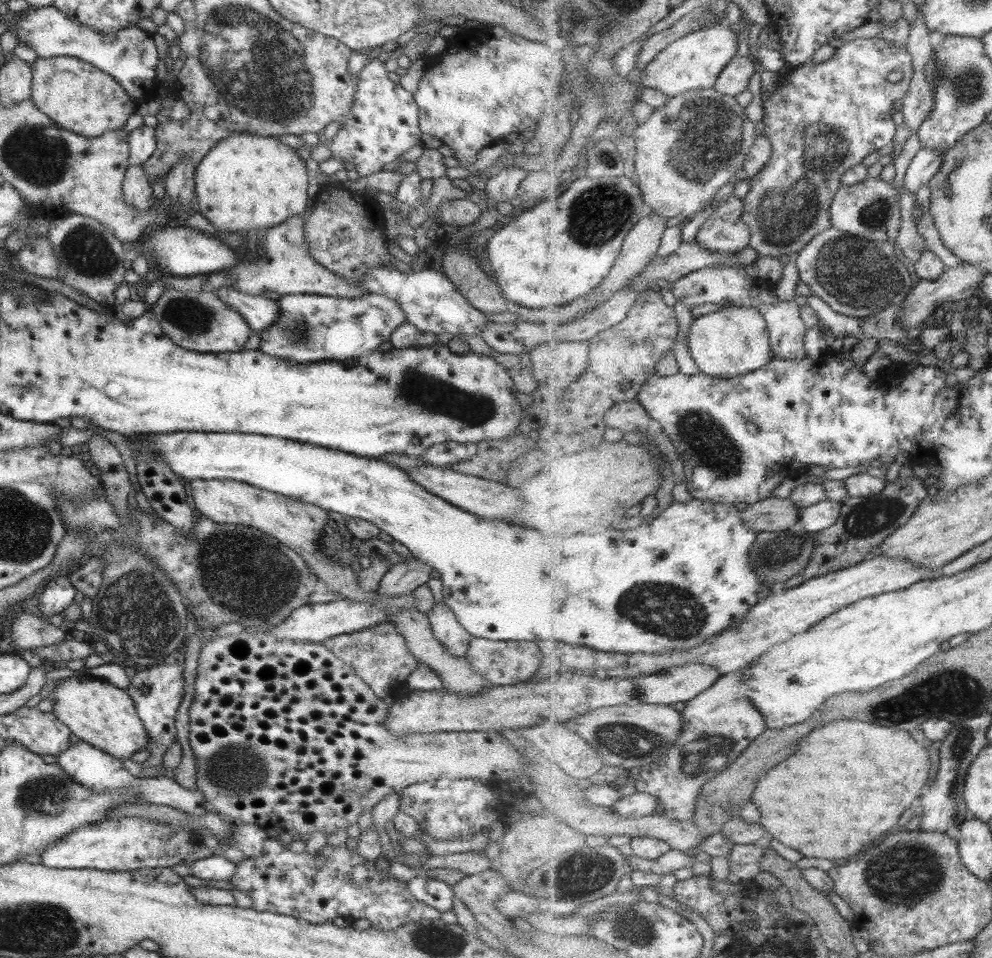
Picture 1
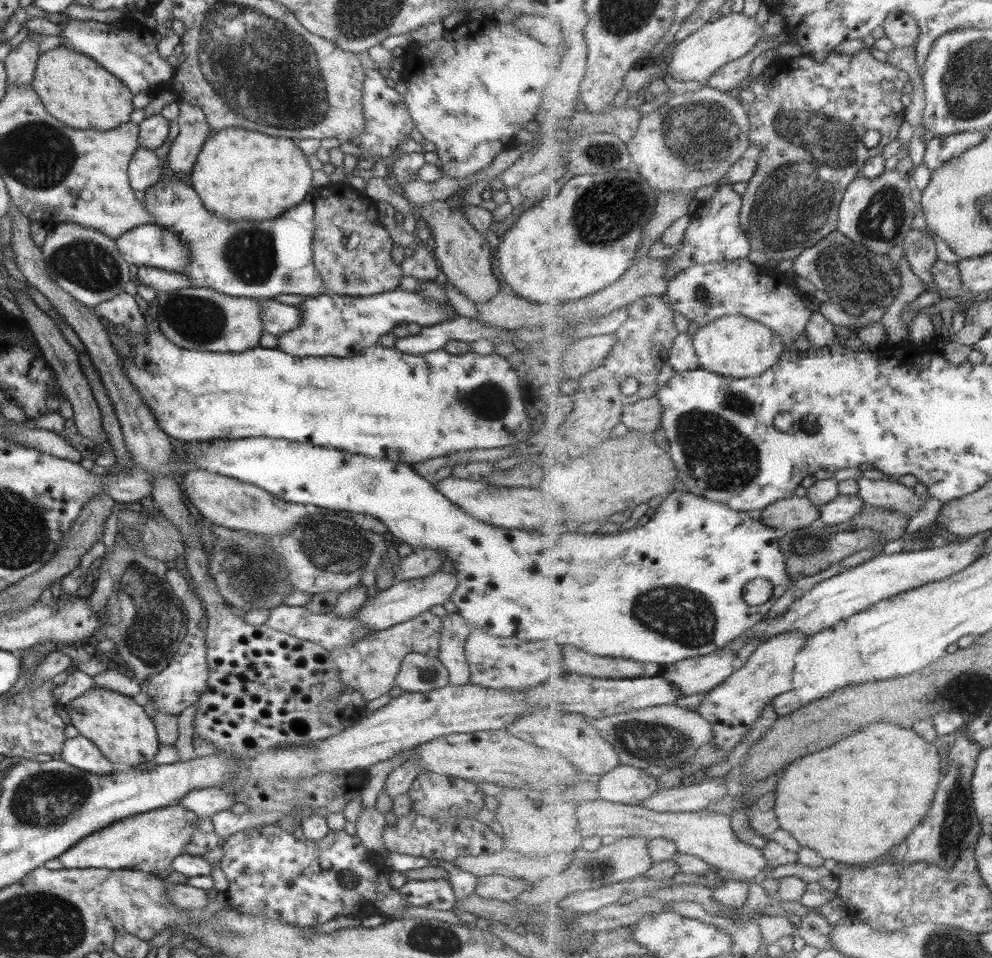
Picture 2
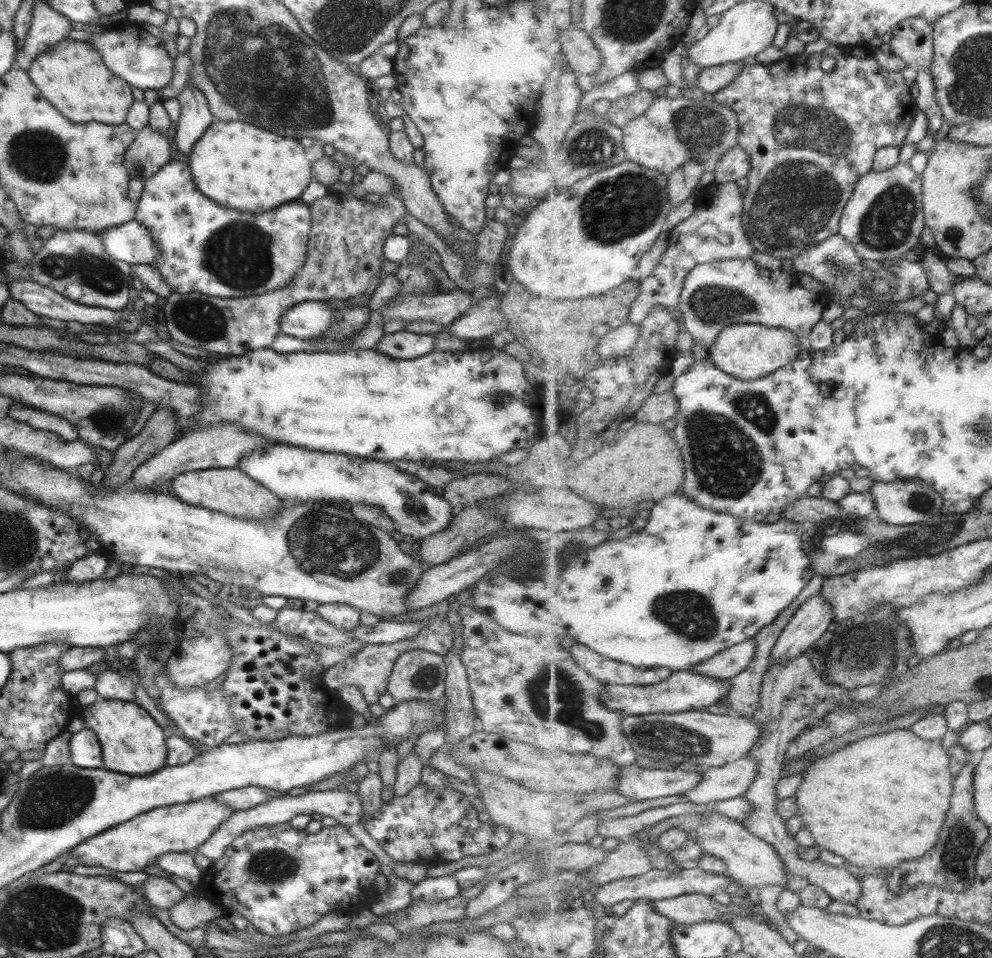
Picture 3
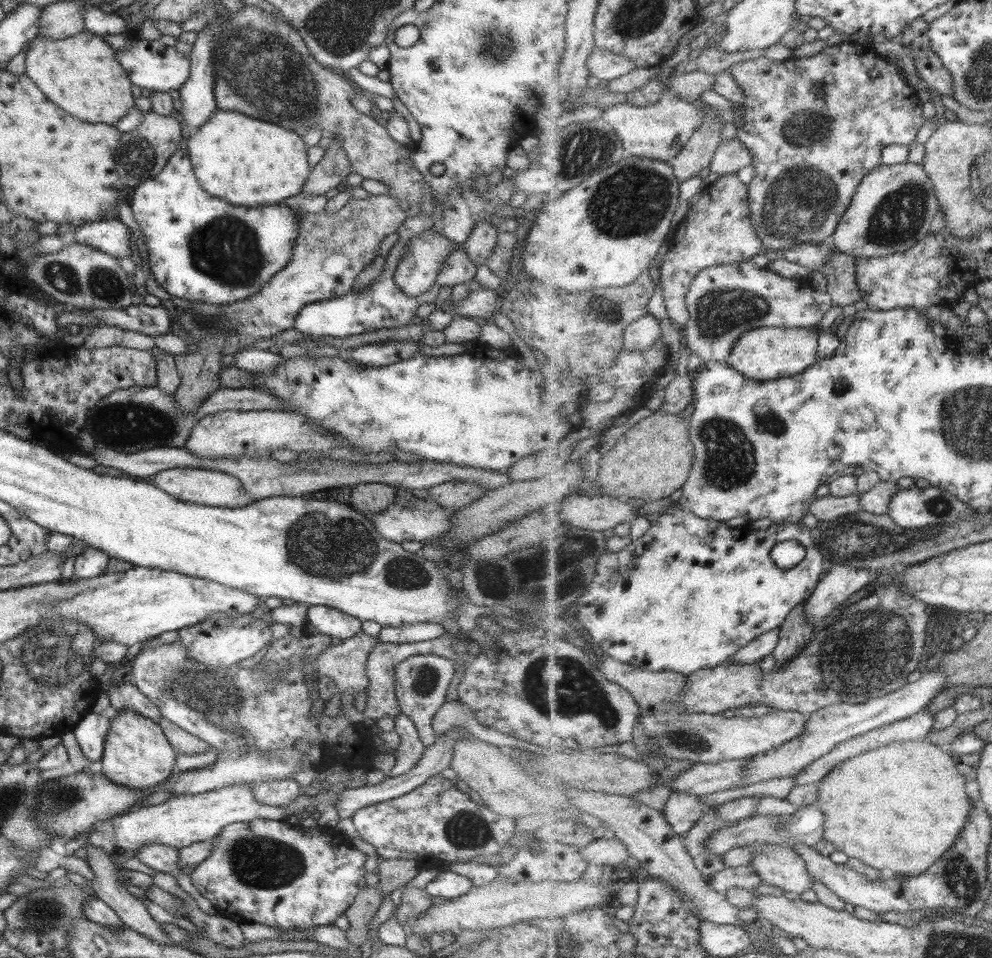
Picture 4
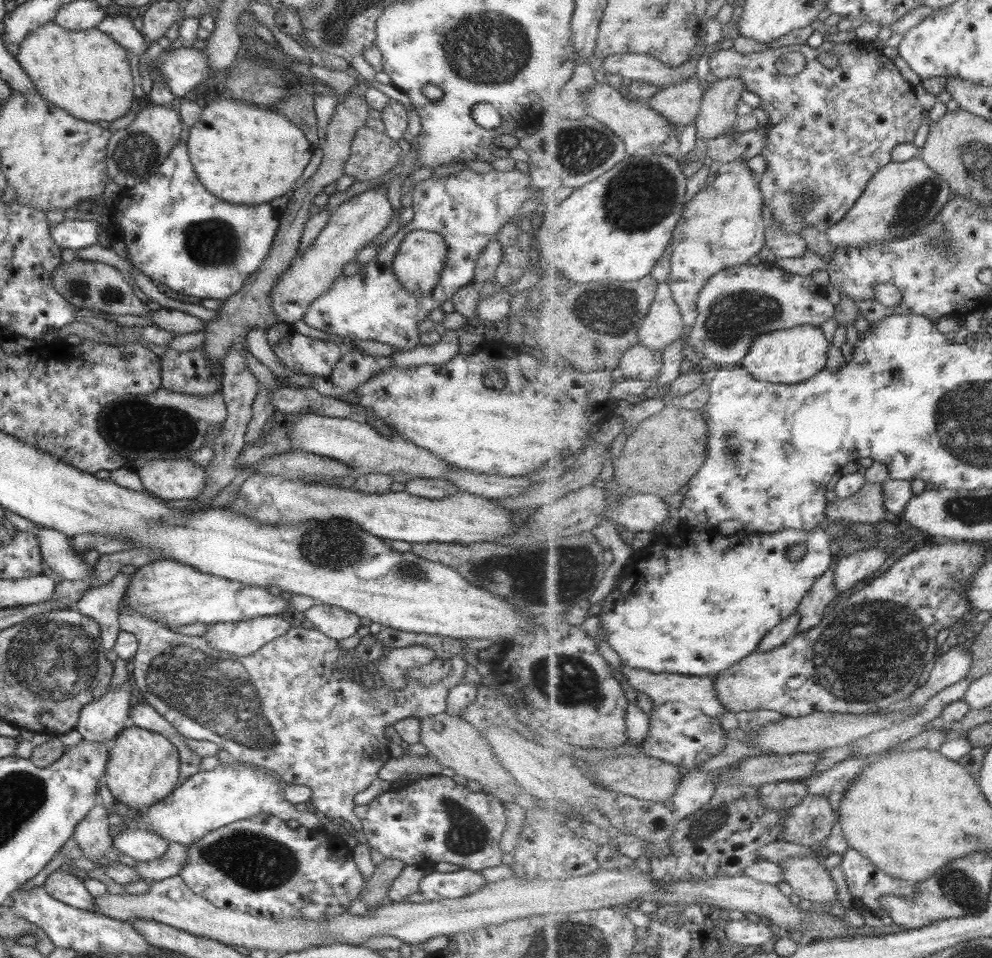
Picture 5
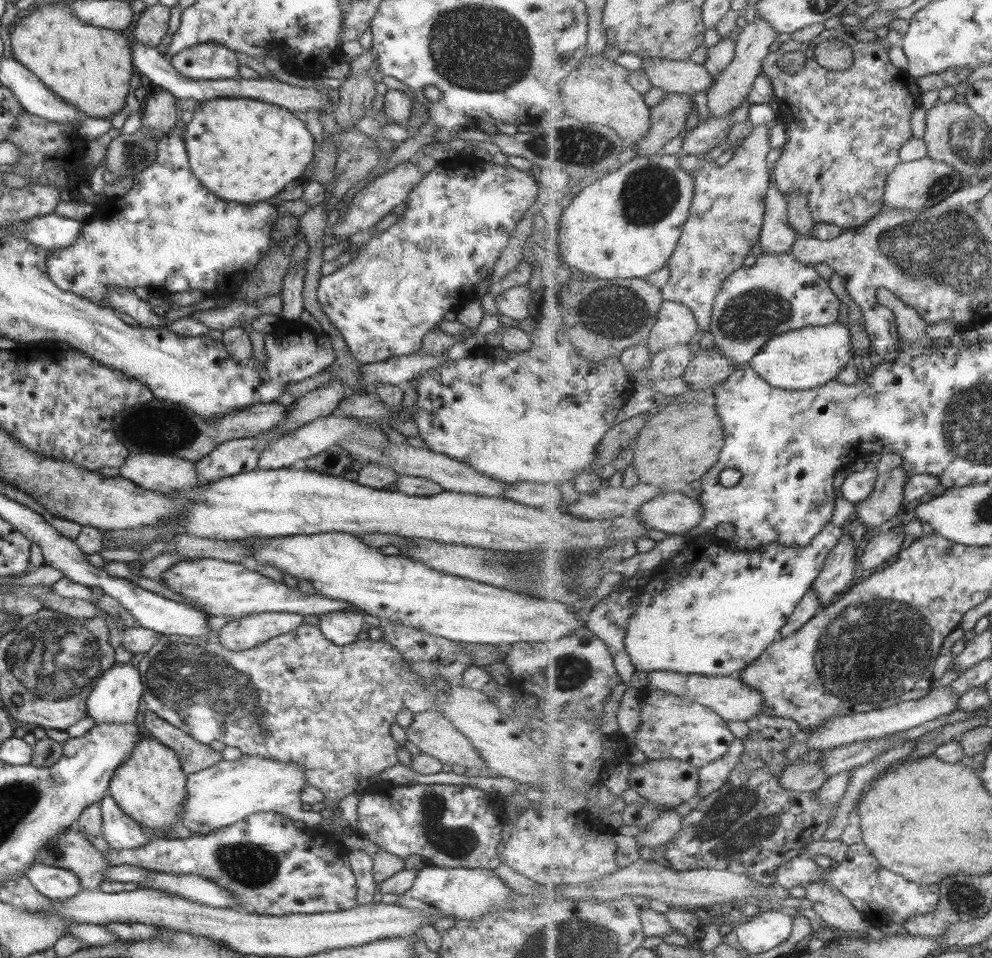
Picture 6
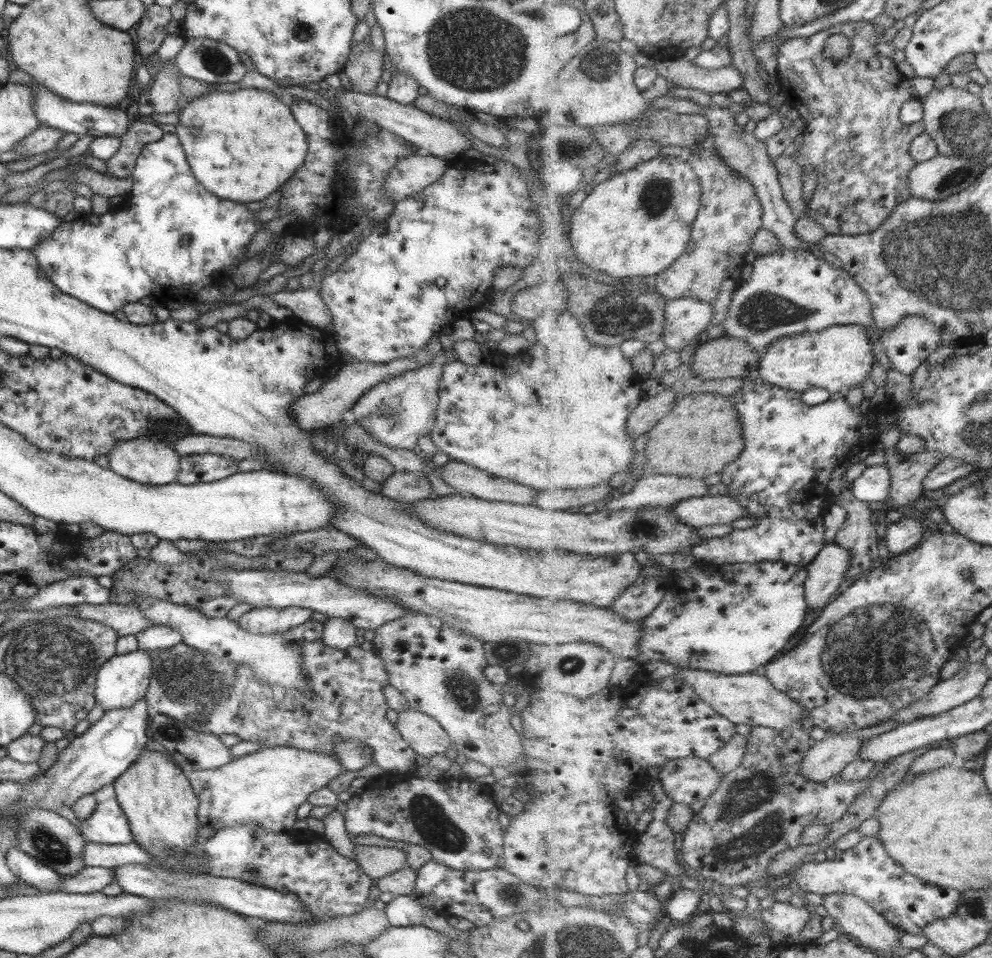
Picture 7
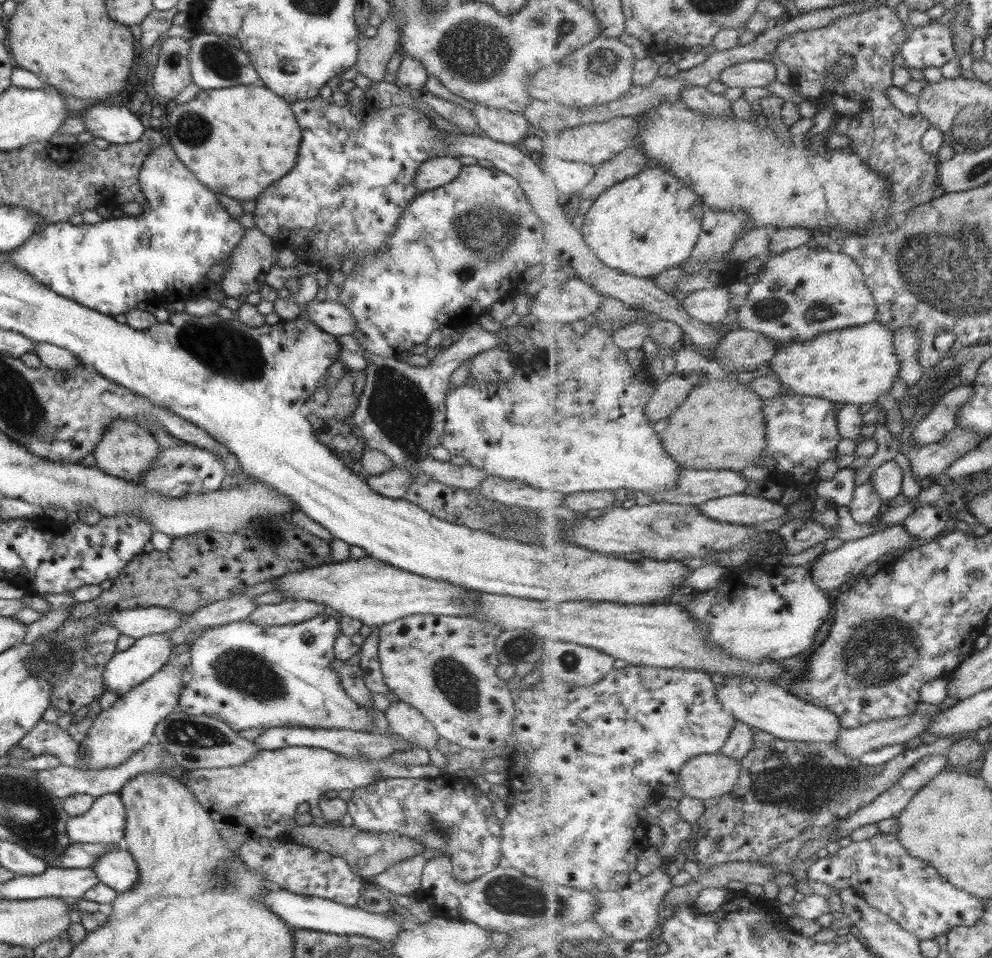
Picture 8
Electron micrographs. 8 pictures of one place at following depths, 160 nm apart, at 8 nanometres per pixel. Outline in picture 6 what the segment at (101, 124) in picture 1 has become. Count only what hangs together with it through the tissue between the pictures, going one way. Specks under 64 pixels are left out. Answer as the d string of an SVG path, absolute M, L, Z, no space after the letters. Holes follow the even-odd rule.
M68 2L33 7L19 15L9 27L13 58L32 72L57 98L74 106L85 117L110 119L125 106L129 78L133 74L130 43L120 31L97 28L77 20L66 7Z

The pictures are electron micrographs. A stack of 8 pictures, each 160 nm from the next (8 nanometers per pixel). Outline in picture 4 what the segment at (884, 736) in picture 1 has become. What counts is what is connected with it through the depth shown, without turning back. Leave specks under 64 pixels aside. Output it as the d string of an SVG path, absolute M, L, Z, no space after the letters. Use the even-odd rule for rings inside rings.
M906 740L905 742L894 742L880 746L844 760L825 778L822 778L819 785L819 798L815 806L827 816L827 820L825 820L825 839L833 843L837 847L837 851L845 853L851 859L862 860L869 866L879 869L879 871L888 869L893 871L896 876L919 876L919 874L927 872L943 857L943 854L949 852L951 846L957 844L957 840L961 840L959 836L961 836L963 827L967 826L967 822L971 818L971 809L975 808L976 805L975 801L969 798L969 792L965 788L964 772L959 772L957 769L958 764L955 764L954 759L955 757L951 752L927 740Z

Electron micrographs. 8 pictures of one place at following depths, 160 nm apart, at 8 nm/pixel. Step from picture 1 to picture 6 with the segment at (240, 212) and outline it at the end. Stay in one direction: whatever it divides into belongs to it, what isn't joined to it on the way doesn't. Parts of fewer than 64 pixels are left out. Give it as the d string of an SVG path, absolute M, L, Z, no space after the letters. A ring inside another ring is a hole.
M214 98L211 100L201 101L198 103L197 108L192 112L192 119L185 126L185 131L180 133L184 147L187 153L188 163L190 171L193 176L201 182L201 186L204 186L213 192L217 198L221 200L233 200L237 204L253 204L268 201L269 198L275 196L277 192L282 194L288 188L285 186L287 182L295 180L300 174L307 168L307 164L312 161L313 138L307 128L305 127L302 117L298 117L296 114L287 112L283 108L277 108L273 104L267 104L264 102L257 102L257 100L251 100L248 98Z

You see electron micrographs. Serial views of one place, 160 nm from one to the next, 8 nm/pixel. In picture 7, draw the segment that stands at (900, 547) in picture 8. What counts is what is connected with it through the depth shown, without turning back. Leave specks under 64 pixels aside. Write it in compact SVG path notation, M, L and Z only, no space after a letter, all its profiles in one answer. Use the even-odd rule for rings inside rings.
M834 542L826 544L817 555L817 558L809 563L806 567L808 569L808 579L805 583L805 596L809 602L809 611L817 610L825 604L830 603L829 598L839 590L841 584L846 584L846 574L852 563L852 552L848 548L843 548Z

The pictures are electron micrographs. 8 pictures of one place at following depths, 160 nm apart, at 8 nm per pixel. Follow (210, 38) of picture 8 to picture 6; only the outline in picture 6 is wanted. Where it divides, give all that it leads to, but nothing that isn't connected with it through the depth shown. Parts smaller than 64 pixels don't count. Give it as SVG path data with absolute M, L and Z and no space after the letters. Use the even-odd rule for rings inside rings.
M211 42L194 44L170 60L172 67L189 80L214 81L238 77L233 51Z

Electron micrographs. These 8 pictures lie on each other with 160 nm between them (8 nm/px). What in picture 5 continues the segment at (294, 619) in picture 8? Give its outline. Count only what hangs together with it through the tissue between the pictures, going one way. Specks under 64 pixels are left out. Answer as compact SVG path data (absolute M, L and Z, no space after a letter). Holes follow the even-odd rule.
M277 615L263 616L208 625L202 637L211 648L233 656L247 656L287 632L288 628L289 622Z

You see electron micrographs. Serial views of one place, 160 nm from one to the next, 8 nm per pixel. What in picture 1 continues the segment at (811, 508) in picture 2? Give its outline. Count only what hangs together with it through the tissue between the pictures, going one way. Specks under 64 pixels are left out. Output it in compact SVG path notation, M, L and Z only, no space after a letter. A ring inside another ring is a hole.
M771 497L742 507L741 516L747 528L757 532L779 532L799 522L799 509L789 497Z

